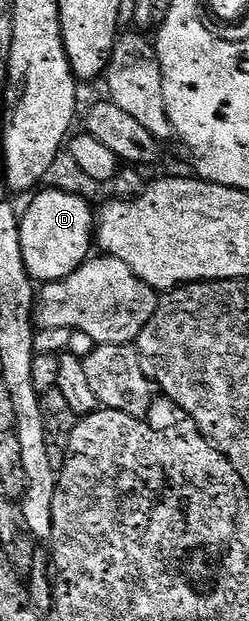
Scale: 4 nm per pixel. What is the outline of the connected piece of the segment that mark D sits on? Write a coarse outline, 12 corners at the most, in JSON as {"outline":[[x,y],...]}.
{"outline":[[43,190],[22,211],[21,256],[36,283],[92,253],[97,214]]}

